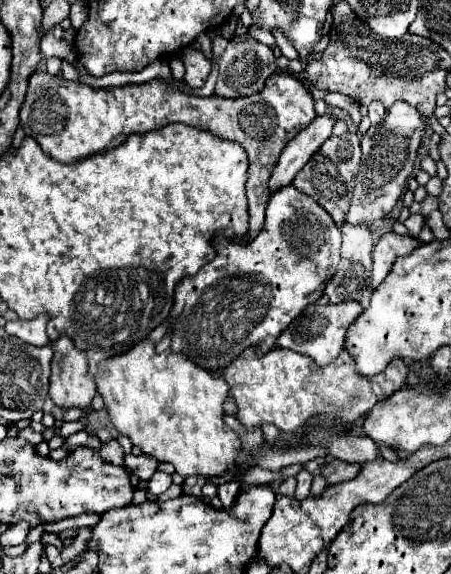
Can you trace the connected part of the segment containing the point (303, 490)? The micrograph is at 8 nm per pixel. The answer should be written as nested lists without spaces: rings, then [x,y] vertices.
[[[301,469],[297,473],[297,491],[295,491],[295,497],[301,501],[305,499],[309,493],[311,493],[311,481],[313,481],[313,475],[305,469]]]

